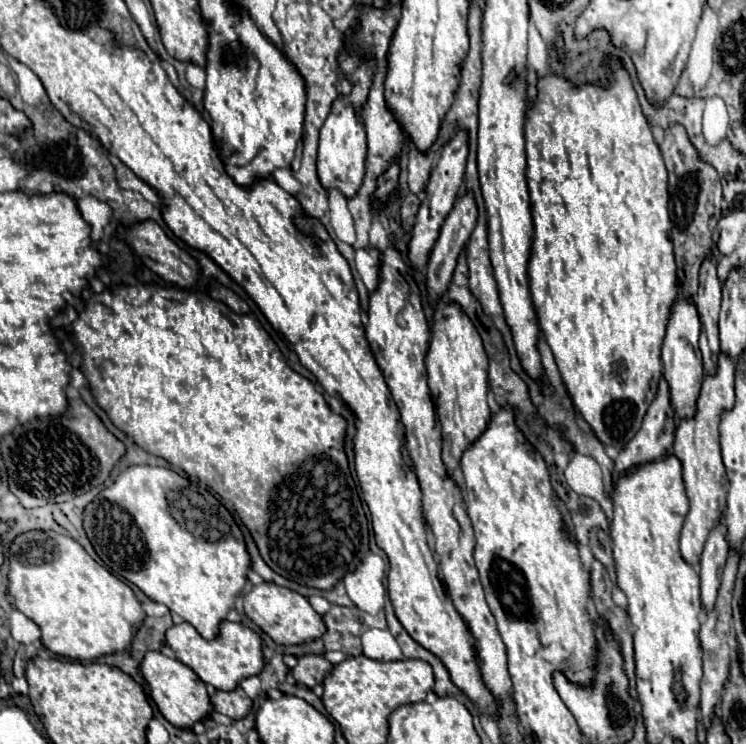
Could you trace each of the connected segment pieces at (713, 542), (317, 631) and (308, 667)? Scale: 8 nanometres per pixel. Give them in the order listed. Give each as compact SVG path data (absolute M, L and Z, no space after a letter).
M719 524L711 530L705 550L701 554L701 572L699 572L701 600L703 600L703 608L707 612L711 612L715 608L727 556L729 556L729 546L725 542L725 526Z
M263 582L247 590L243 594L243 608L245 614L277 644L301 644L305 640L315 640L317 636L321 636L321 632L325 632L323 620L319 620L319 614L311 608L305 596L273 582Z
M303 654L297 658L297 666L291 670L293 678L299 684L305 684L309 688L313 688L315 684L321 684L325 674L331 670L331 662L327 662L323 656L317 654Z

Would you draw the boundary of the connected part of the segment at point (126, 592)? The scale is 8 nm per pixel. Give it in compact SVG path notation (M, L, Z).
M29 530L19 536L9 546L9 574L7 574L7 594L13 596L13 606L31 618L41 628L41 642L53 654L75 658L75 660L95 660L99 656L125 650L141 626L145 612L133 590L121 582L117 576L99 566L81 544L71 536L57 532Z

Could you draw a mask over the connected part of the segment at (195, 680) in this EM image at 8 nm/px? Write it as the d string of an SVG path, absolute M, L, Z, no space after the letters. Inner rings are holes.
M147 652L141 666L139 666L141 676L151 688L151 698L157 704L159 712L179 728L191 728L195 722L207 718L211 714L211 702L209 694L205 688L205 682L185 664L181 664L175 658L169 658L161 652Z

